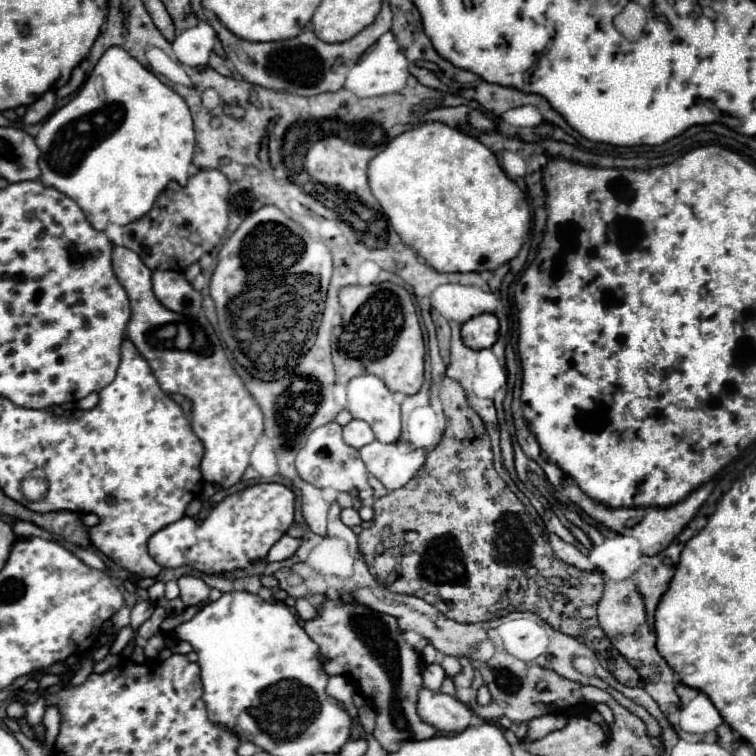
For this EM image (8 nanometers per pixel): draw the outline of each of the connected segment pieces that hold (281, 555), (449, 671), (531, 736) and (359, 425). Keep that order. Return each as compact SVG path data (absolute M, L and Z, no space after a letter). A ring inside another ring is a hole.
M288 534L282 536L282 538L272 546L270 554L266 556L266 562L282 562L282 560L294 556L300 544L302 544L302 538L292 538L292 536L288 536Z
M444 656L440 664L446 670L446 676L456 676L456 674L462 672L462 666L460 666L458 658L454 658L454 656Z
M548 714L548 716L540 716L528 722L528 734L526 740L538 740L554 730L560 730L566 726L566 716L564 714Z
M352 420L344 426L344 442L354 448L362 448L374 440L374 432L364 420Z

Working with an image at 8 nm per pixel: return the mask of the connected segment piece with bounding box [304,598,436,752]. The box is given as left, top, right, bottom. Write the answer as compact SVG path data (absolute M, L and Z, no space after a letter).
M330 600L318 606L316 618L304 624L304 630L318 642L324 670L328 676L348 676L366 696L376 712L374 738L386 752L394 752L400 740L432 738L436 730L418 718L418 692L422 688L422 662L420 654L410 648L398 628L398 618L376 612L356 600Z

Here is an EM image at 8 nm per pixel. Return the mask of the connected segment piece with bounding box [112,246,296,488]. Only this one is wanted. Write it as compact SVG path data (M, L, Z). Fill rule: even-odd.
M116 246L112 266L114 266L114 274L116 274L118 282L128 292L130 306L132 306L132 318L130 318L128 328L126 328L128 338L134 342L138 352L148 360L148 364L152 368L152 374L156 376L160 388L166 394L184 396L192 406L192 410L190 410L192 412L192 430L204 444L204 456L202 456L202 464L200 464L204 482L218 484L222 488L230 488L230 486L238 484L240 480L248 482L249 486L255 483L276 482L295 488L296 484L292 480L288 480L286 476L282 476L278 472L278 456L276 456L276 450L274 450L274 440L264 432L264 412L260 410L256 400L246 390L244 380L238 376L238 372L228 362L220 342L212 342L212 338L216 340L216 336L214 336L214 330L212 330L210 322L202 314L200 316L186 316L186 314L176 314L176 312L168 310L166 306L162 306L152 292L152 280L150 280L152 272L150 272L150 268L132 250ZM250 466L258 472L258 478L244 480L242 474L246 474L244 470L248 470Z

